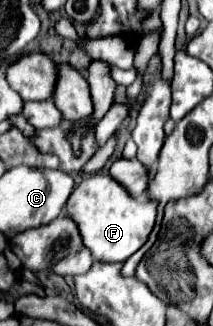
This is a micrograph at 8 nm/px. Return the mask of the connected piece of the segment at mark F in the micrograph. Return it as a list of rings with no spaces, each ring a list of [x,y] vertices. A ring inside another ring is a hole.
[[[101,173],[87,175],[73,189],[67,209],[69,217],[79,225],[83,245],[91,251],[95,261],[105,263],[123,263],[129,259],[147,241],[157,217],[157,201],[149,197],[145,197],[145,201],[131,197],[121,183],[117,183],[111,175]]]

